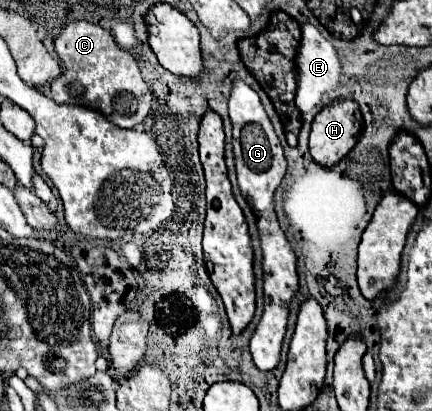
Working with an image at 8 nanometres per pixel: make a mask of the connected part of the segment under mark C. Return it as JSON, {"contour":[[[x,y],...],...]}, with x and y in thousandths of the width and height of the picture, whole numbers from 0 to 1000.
{"contour":[[[167,51],[144,71],[125,114],[148,158],[144,182],[116,207],[130,251],[171,251],[222,265],[282,314],[310,314],[329,299],[347,270],[352,226],[324,182],[315,144],[282,124],[245,71],[199,51]]]}

